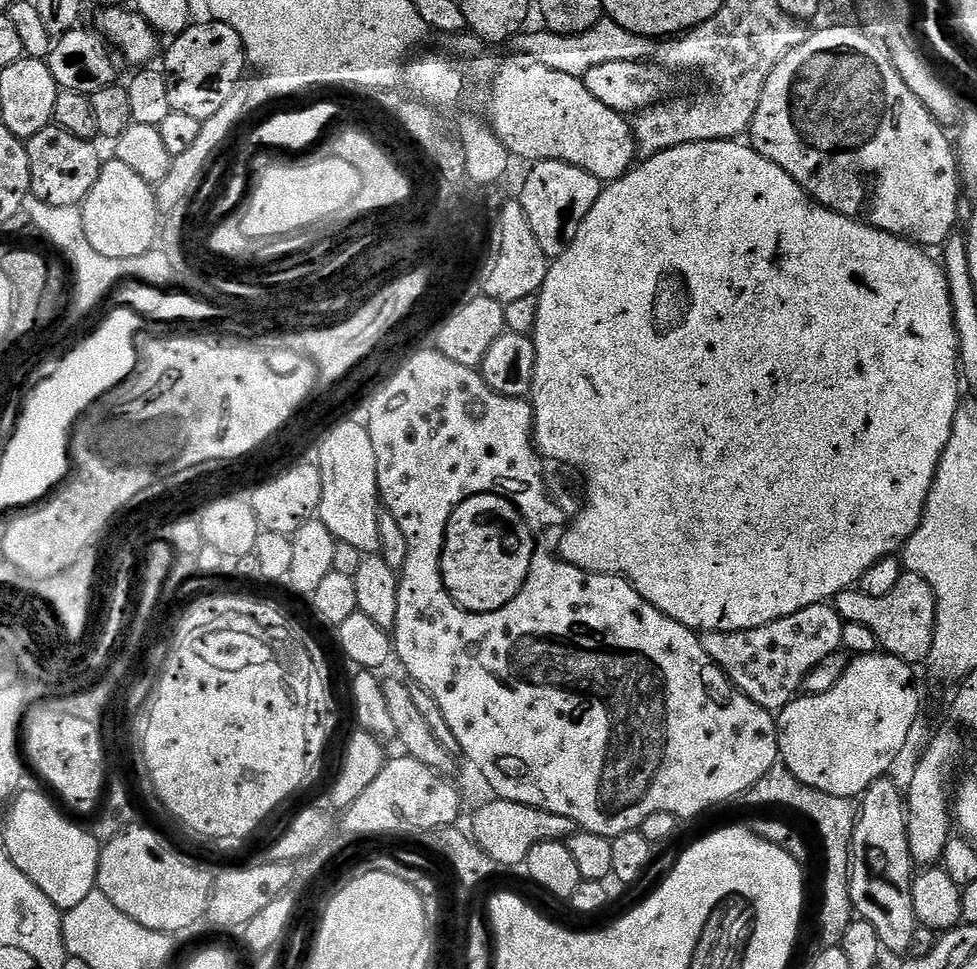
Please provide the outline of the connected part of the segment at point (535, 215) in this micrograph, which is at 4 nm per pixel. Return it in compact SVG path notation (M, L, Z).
M538 160L529 168L532 169L524 180L524 189L518 193L518 199L530 222L530 230L534 230L534 238L538 238L538 246L542 246L549 258L555 258L566 254L570 242L574 242L578 234L578 226L582 226L586 214L594 210L602 182L594 178L594 174L561 160Z

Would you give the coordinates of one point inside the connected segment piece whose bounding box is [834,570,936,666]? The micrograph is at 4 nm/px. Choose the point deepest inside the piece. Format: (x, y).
(903, 621)

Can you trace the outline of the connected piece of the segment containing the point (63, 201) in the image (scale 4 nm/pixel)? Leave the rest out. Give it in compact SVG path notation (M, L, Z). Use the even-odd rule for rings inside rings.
M49 126L34 134L26 144L32 175L30 192L52 206L83 205L90 190L94 190L102 167L96 146L93 141L78 138L59 126Z

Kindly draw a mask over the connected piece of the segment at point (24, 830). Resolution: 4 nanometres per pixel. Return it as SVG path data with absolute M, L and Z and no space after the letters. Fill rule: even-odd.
M24 792L11 801L8 821L4 824L3 851L54 902L54 906L67 910L78 906L82 898L97 891L96 875L101 845L87 827L71 824L40 792Z

